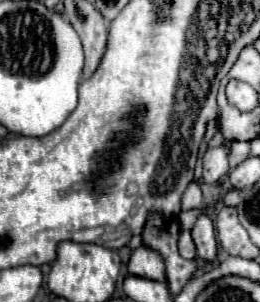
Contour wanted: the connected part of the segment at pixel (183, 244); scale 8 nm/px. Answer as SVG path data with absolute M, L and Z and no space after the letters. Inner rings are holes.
M183 230L181 232L181 238L179 238L179 254L183 258L195 258L195 244L193 244L193 238L191 238L191 232L189 230Z

